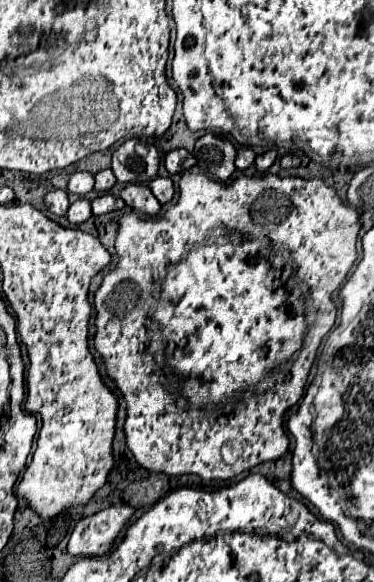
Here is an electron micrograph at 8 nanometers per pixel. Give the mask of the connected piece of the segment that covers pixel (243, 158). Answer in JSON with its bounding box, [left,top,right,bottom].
[236,149,256,171]

